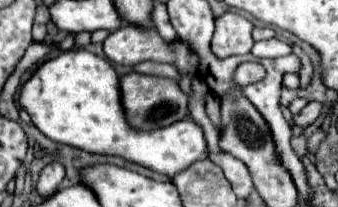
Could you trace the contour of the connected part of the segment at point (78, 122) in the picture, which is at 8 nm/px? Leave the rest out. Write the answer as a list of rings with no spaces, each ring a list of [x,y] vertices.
[[[84,48],[68,50],[46,60],[24,84],[20,104],[28,110],[34,126],[50,140],[92,154],[118,156],[168,178],[186,170],[190,164],[208,158],[202,128],[188,118],[146,132],[132,128],[124,114],[120,78],[114,66],[106,58]]]

